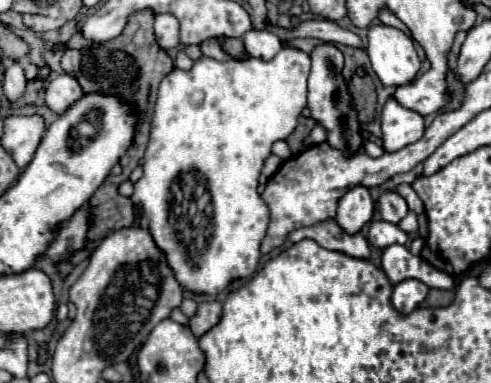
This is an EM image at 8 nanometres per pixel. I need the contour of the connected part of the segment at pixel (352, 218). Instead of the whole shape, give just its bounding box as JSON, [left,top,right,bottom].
[335,186,375,234]

